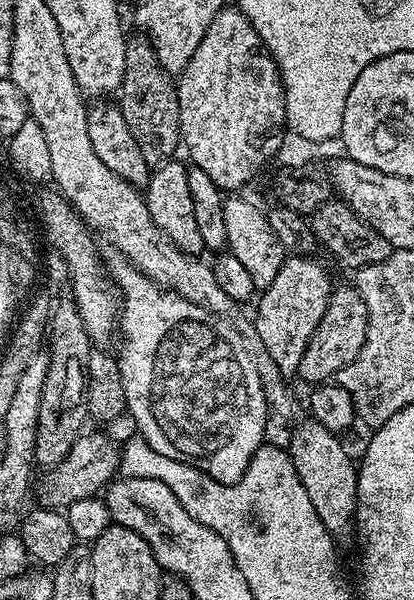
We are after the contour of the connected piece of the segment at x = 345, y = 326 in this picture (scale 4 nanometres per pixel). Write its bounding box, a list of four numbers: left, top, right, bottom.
[298,286,367,385]

